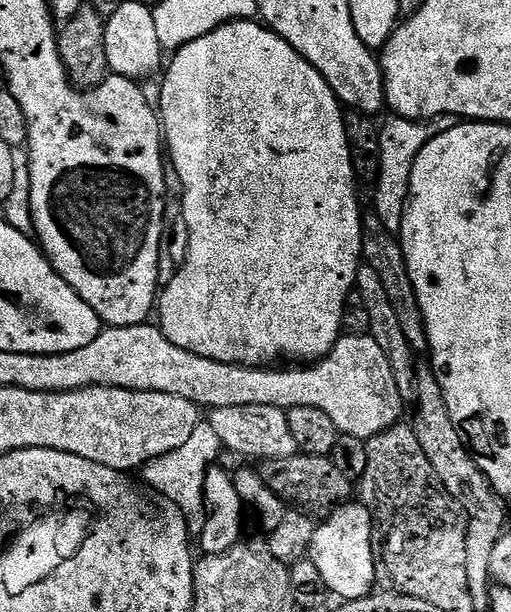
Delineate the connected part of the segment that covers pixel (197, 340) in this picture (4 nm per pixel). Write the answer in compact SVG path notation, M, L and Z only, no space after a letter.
M241 20L239 22L227 22L225 26L219 26L214 32L186 44L181 50L175 51L171 55L172 63L167 63L163 71L164 83L160 86L160 106L158 102L158 117L162 123L162 138L166 143L166 154L170 159L170 164L178 172L180 177L180 188L182 199L184 198L184 222L188 225L188 251L179 263L174 280L170 280L168 286L163 287L162 293L158 298L158 325L164 331L164 335L178 348L186 348L186 352L194 352L203 358L218 360L219 362L231 362L242 366L264 366L265 364L276 364L279 358L297 358L297 363L311 364L319 359L325 358L337 342L342 337L342 327L344 324L344 305L348 295L353 293L356 284L356 273L360 271L362 265L362 255L364 253L364 218L360 214L360 198L356 195L356 185L358 179L356 176L356 167L352 165L352 149L348 147L348 137L346 136L346 124L344 123L345 107L342 105L336 93L330 88L330 84L310 64L303 58L297 50L289 44L285 38L278 36L267 26L256 20Z

